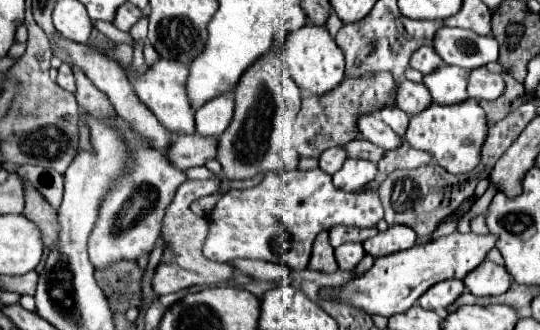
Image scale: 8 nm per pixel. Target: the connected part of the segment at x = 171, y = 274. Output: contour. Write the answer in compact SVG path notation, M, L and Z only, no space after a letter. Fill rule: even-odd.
M221 176L209 178L209 180L187 180L179 186L177 194L175 194L175 202L171 202L165 210L165 218L163 218L163 242L165 242L165 250L161 256L161 262L155 268L153 274L153 290L157 296L161 294L171 294L171 292L179 292L183 288L191 288L191 286L215 286L223 280L229 280L233 276L233 268L221 262L213 262L209 258L203 256L201 248L203 242L207 238L207 220L195 216L189 210L189 204L195 198L201 198L205 194L213 194L217 188L221 186ZM175 264L175 266L169 266Z

